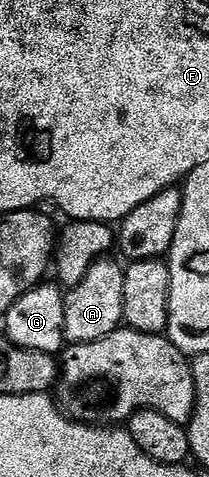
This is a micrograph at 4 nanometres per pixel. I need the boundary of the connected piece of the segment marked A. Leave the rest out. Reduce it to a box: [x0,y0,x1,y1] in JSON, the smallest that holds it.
[63,258,125,344]

